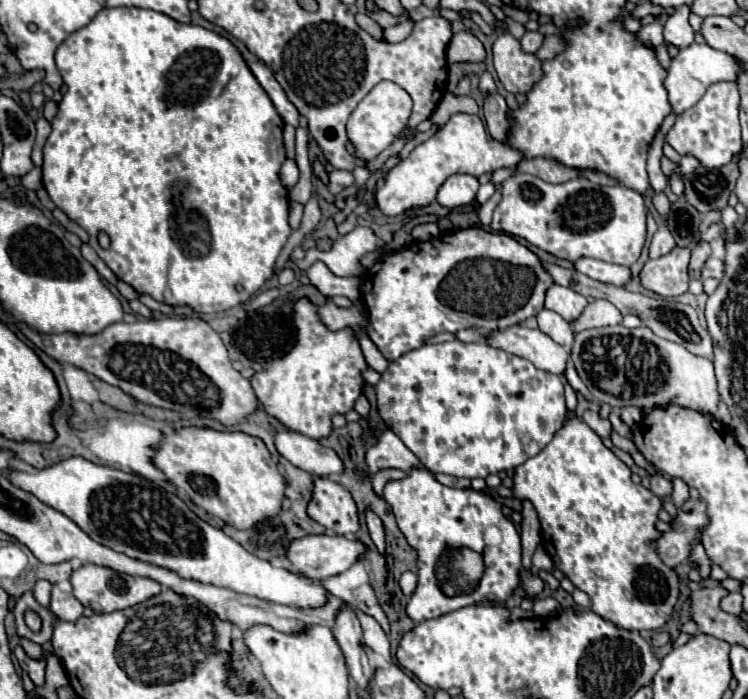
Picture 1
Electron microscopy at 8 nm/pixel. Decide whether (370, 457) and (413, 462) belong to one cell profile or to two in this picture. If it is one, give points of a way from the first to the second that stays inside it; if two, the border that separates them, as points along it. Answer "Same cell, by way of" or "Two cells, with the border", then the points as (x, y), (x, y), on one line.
Same cell, by way of (387, 452)

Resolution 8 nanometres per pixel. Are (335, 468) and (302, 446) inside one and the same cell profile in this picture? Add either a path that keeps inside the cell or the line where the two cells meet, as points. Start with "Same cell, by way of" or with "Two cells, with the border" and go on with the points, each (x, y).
Same cell, by way of (318, 461)

